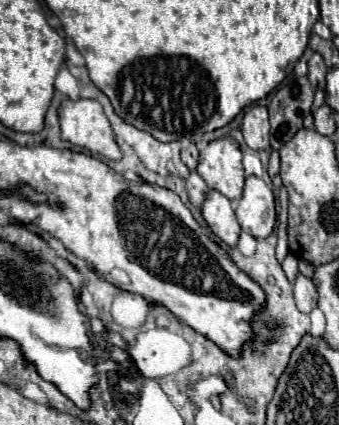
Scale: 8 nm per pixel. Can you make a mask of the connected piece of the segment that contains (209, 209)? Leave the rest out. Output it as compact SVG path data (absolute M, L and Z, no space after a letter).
M209 191L201 211L203 211L203 219L207 221L211 231L221 241L225 241L229 247L237 247L241 229L239 229L235 211L231 207L231 201L225 195L221 195L219 191Z

